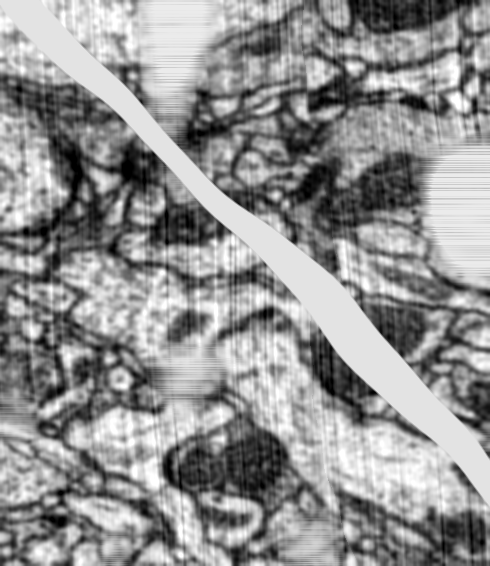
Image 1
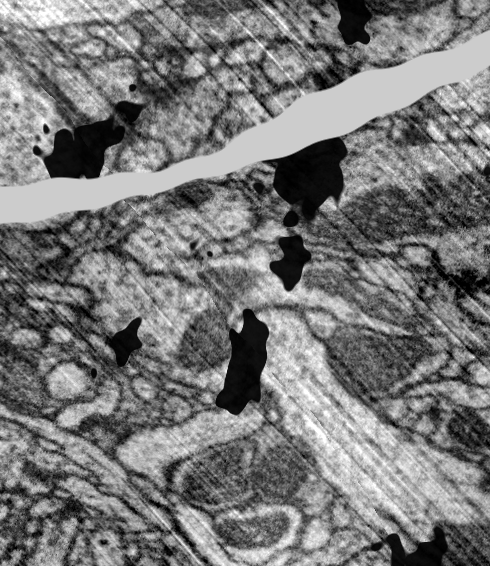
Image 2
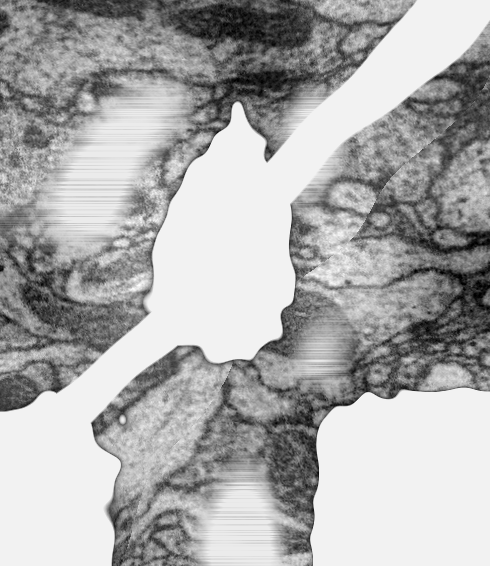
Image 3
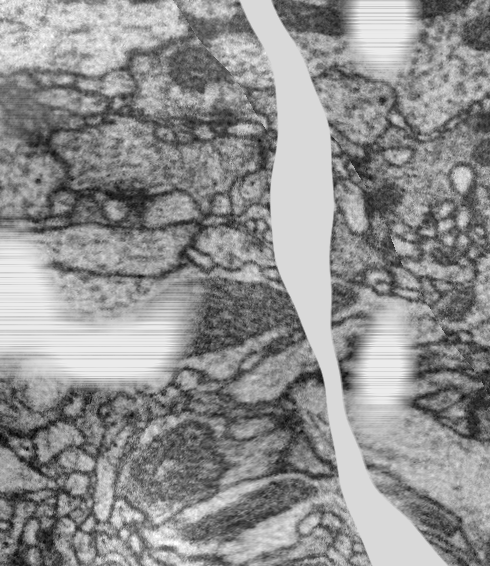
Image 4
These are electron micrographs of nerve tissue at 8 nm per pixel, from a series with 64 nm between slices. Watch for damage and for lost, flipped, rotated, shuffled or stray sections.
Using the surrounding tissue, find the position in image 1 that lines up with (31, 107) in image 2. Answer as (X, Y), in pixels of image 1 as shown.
(19, 138)

